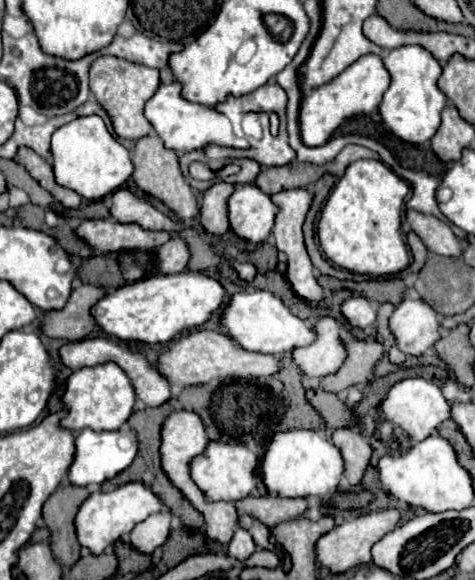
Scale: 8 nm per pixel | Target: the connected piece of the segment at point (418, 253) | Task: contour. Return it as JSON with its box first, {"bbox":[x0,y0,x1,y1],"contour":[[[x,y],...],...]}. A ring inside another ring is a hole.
{"bbox":[405,232,427,274],"contour":[[[409,232],[407,234],[407,244],[409,244],[409,250],[411,250],[411,256],[413,256],[413,262],[409,264],[409,268],[405,270],[407,274],[417,274],[423,264],[425,264],[425,258],[427,258],[427,248],[425,244],[419,240],[419,236],[415,232]]]}

